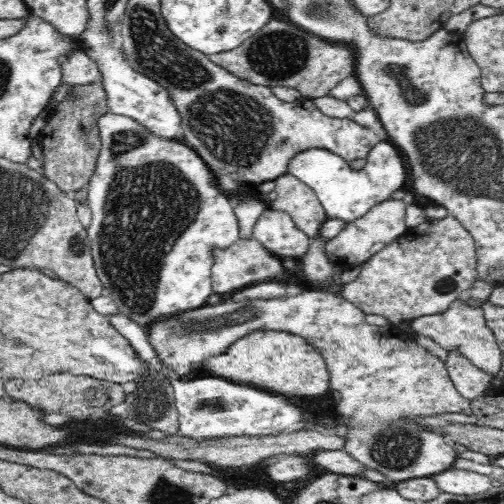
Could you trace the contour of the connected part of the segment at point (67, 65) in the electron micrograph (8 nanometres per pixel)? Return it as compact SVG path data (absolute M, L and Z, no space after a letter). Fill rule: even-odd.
M85 52L73 53L72 57L62 60L60 67L65 75L61 84L92 85L102 88L104 74L100 71L100 65Z

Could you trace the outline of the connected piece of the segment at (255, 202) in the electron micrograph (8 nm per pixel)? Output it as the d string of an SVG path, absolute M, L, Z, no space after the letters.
M244 184L234 191L231 194L231 201L240 221L240 237L252 237L252 227L258 216L267 209L269 201L253 184Z

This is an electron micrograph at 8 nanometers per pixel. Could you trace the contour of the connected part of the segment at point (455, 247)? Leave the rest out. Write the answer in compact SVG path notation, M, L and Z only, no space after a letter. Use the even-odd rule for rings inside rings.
M448 215L442 220L428 218L377 252L355 281L342 286L340 295L366 314L381 314L400 323L438 315L455 300L468 299L468 288L478 278L474 239L459 220Z

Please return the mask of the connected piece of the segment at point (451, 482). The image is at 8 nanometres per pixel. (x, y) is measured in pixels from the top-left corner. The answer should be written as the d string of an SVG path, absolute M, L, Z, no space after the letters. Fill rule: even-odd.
M450 467L448 470L431 476L436 481L441 493L470 496L482 494L491 487L491 478L479 472L460 470Z

